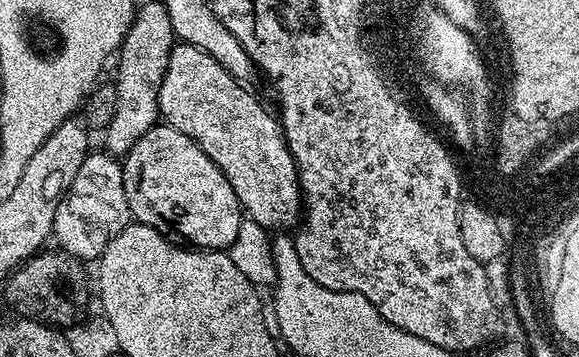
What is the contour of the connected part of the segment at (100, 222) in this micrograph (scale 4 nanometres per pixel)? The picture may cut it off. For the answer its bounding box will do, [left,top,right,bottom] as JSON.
[53,151,131,259]

